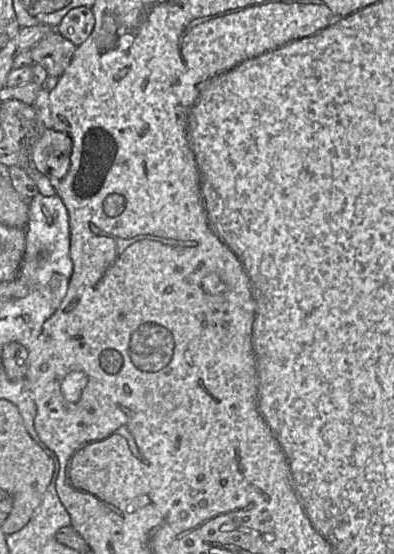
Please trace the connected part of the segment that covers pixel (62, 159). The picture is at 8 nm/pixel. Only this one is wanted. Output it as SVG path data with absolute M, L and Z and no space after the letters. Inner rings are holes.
M47 129L36 141L33 147L33 161L50 181L56 181L58 176L52 173L52 169L65 171L70 165L72 141L69 135L61 131Z

